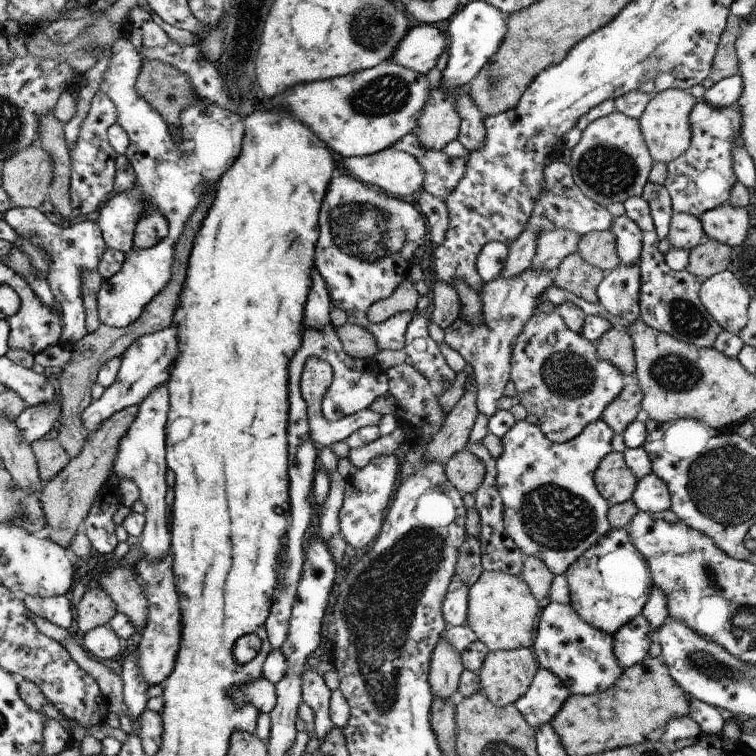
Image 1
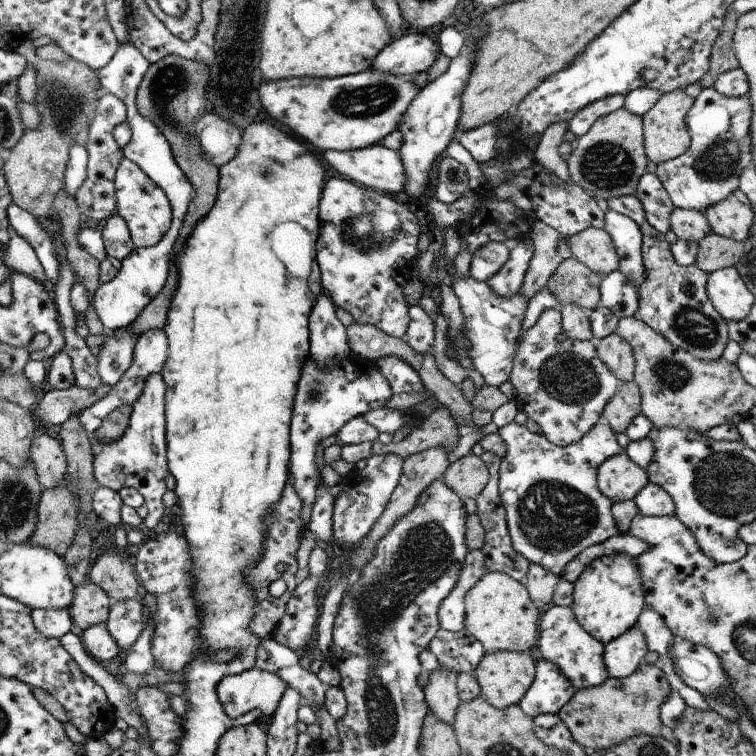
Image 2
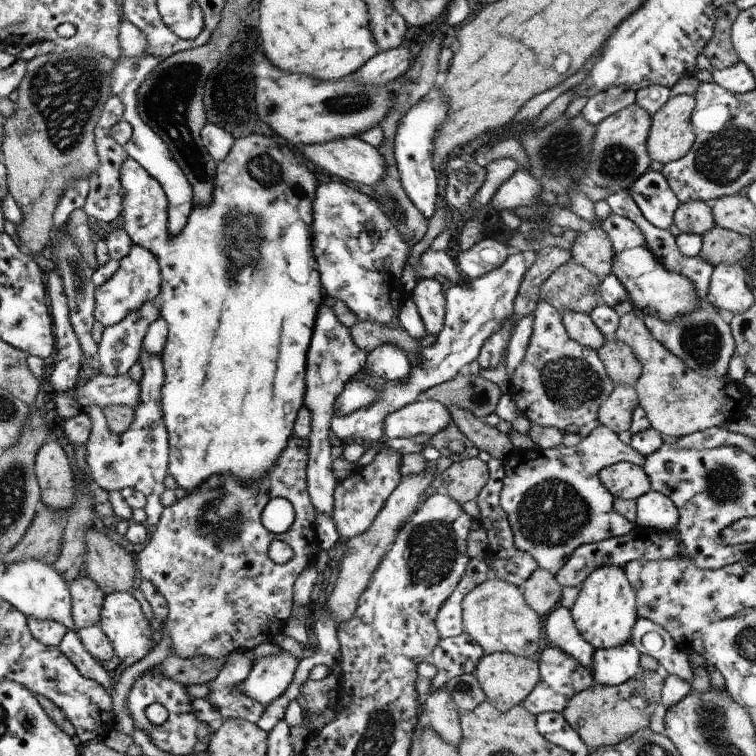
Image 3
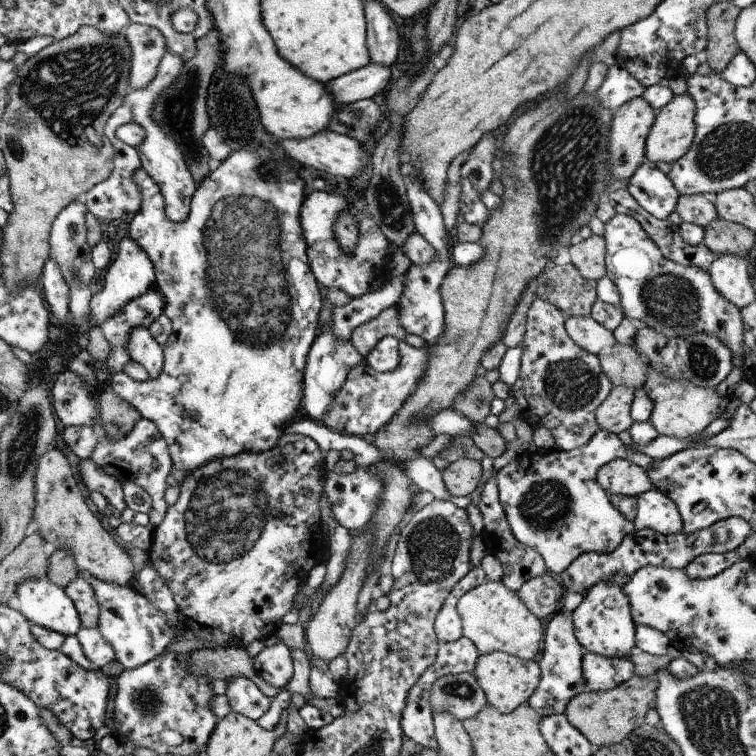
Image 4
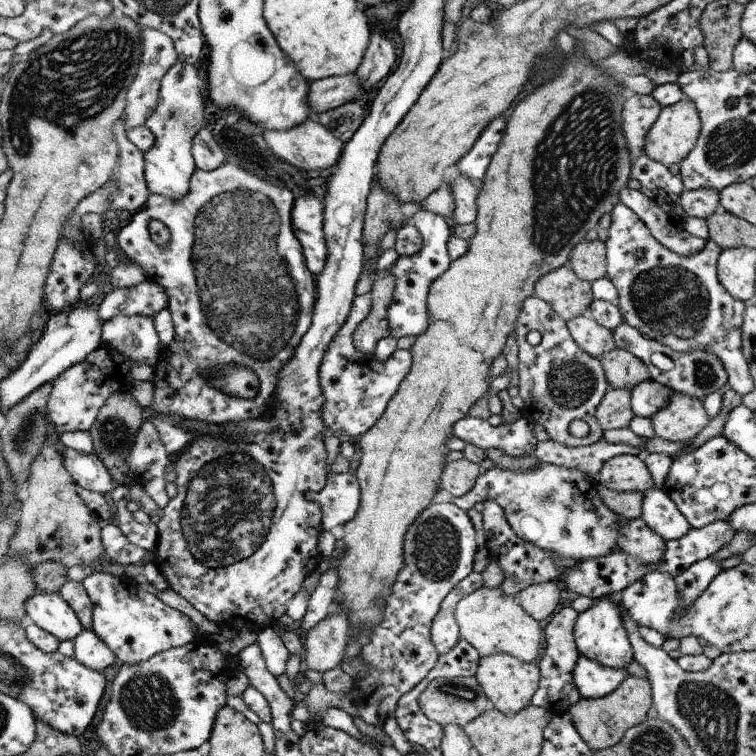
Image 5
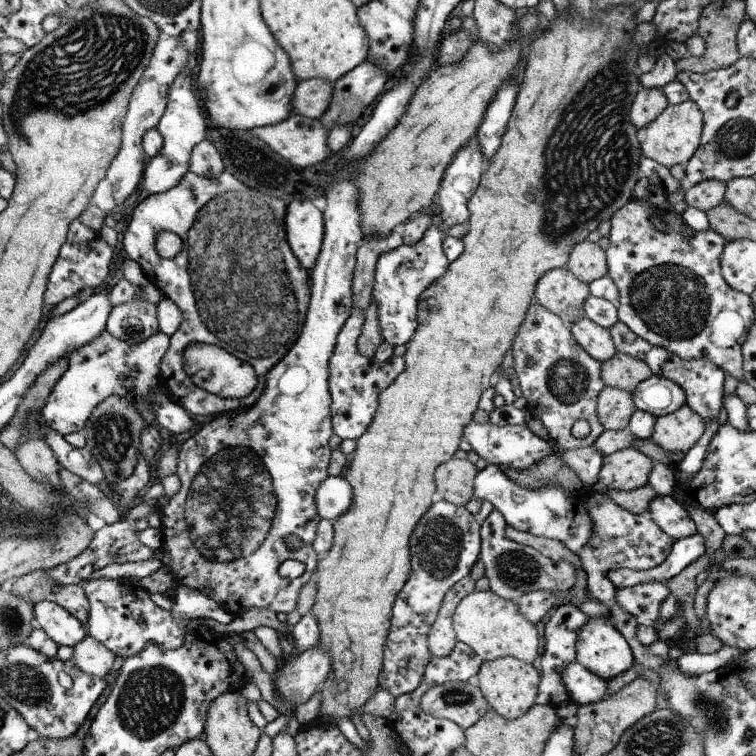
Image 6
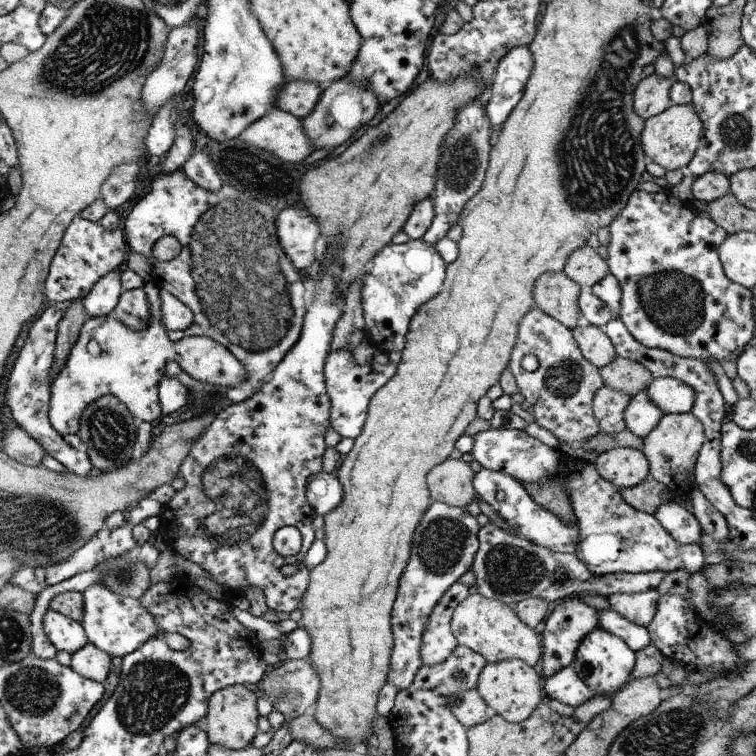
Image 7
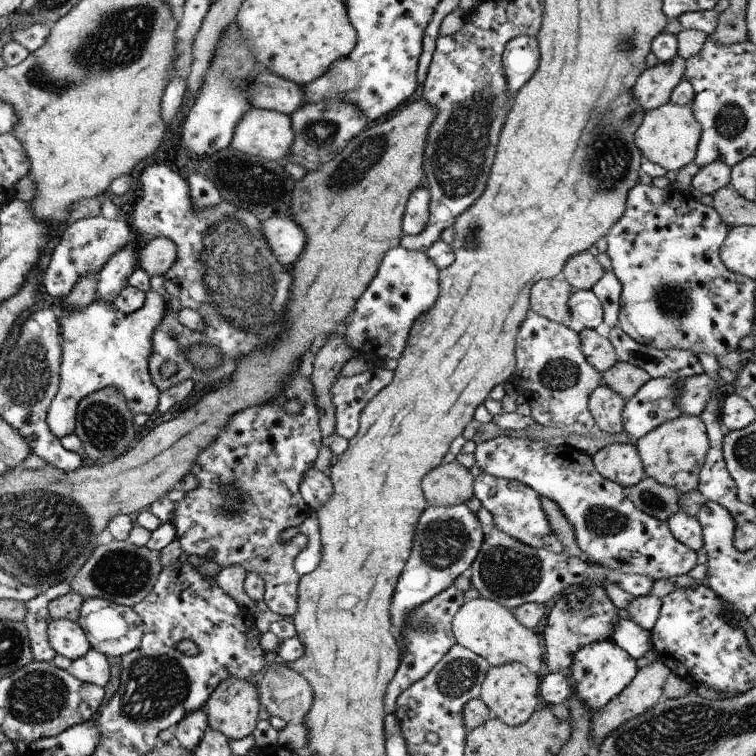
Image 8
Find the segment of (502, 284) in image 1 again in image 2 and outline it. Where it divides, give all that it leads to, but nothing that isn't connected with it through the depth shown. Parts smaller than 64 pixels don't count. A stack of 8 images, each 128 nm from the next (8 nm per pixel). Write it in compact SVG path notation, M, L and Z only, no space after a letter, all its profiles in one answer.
M453 274L451 287L459 298L465 316L463 333L467 341L471 342L468 357L472 359L475 369L480 373L481 382L499 387L509 380L528 300L519 292L509 299L500 297L494 294L487 281L477 281L469 276L461 277Z

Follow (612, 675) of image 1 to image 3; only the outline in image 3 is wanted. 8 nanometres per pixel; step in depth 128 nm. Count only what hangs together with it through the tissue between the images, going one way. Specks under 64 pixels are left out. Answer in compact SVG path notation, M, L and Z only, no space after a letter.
M556 607L546 618L544 644L556 645L571 657L578 659L590 672L593 669L595 648L582 638L576 628L570 609Z

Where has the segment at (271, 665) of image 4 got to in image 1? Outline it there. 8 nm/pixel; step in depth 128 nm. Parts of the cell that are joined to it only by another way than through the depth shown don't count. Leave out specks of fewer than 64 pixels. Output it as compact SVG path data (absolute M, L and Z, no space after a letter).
M258 677L245 685L231 686L227 695L237 707L252 705L259 713L269 714L277 703L275 684L264 677Z

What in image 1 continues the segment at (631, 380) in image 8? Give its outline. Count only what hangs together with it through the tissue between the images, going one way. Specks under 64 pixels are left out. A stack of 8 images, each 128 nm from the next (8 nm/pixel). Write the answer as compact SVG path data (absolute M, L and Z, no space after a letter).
M613 326L594 343L598 356L618 367L623 375L635 372L633 340L626 329Z

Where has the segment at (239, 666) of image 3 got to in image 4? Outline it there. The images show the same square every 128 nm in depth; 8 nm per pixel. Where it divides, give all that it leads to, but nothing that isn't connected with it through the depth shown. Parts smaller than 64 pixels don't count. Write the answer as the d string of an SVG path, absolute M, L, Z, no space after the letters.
M234 677L230 679L225 695L231 704L231 710L257 721L264 716L271 705L271 698L266 696L251 680Z

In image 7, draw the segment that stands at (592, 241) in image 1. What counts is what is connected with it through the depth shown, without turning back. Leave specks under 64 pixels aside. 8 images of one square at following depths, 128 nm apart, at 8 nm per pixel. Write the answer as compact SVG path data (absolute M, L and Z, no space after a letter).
M586 244L570 254L563 272L580 288L593 287L609 273L609 266L592 247Z

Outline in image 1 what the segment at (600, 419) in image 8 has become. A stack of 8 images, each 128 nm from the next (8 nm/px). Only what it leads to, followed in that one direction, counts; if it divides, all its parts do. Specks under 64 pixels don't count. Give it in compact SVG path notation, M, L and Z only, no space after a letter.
M628 384L604 409L601 419L610 426L614 434L622 434L626 427L642 416L643 392L639 384Z

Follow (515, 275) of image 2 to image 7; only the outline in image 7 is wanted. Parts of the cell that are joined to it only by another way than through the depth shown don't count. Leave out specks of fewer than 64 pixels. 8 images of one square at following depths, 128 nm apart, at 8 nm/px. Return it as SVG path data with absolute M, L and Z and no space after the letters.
M344 349L330 352L324 371L326 392L331 404L329 421L341 438L354 440L362 432L370 399L394 376L396 369L397 365L393 363L381 365L374 360L363 365L356 364L351 351Z

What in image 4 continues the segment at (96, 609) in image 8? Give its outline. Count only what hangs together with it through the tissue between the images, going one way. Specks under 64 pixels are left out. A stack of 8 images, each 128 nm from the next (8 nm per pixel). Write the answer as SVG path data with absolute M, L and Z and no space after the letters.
M94 575L88 576L96 600L99 604L99 621L97 629L112 645L115 660L124 665L125 669L133 669L145 665L156 656L161 655L166 646L174 640L174 630L183 630L183 637L189 635L185 624L178 618L175 609L168 615L160 610L146 595L133 589L131 584L120 586L107 583Z

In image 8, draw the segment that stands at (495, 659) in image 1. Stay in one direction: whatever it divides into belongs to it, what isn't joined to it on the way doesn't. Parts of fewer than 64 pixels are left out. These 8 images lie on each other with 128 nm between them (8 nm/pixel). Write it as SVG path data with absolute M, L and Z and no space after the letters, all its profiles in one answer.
M518 661L491 666L483 680L480 698L488 706L492 716L496 716L508 726L515 727L524 724L536 709L543 707L538 684L538 676Z

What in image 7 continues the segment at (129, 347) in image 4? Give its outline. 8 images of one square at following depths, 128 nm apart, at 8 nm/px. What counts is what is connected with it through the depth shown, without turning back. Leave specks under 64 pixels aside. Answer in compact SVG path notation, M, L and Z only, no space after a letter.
M144 289L122 292L112 314L126 326L134 330L142 330L149 323L150 318L148 299Z

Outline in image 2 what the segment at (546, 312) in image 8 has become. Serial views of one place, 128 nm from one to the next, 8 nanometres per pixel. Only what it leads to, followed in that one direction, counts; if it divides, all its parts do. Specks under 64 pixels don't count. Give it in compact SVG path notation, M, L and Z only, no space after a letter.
M572 256L550 275L546 288L555 294L561 305L574 303L594 310L601 302L604 278Z

